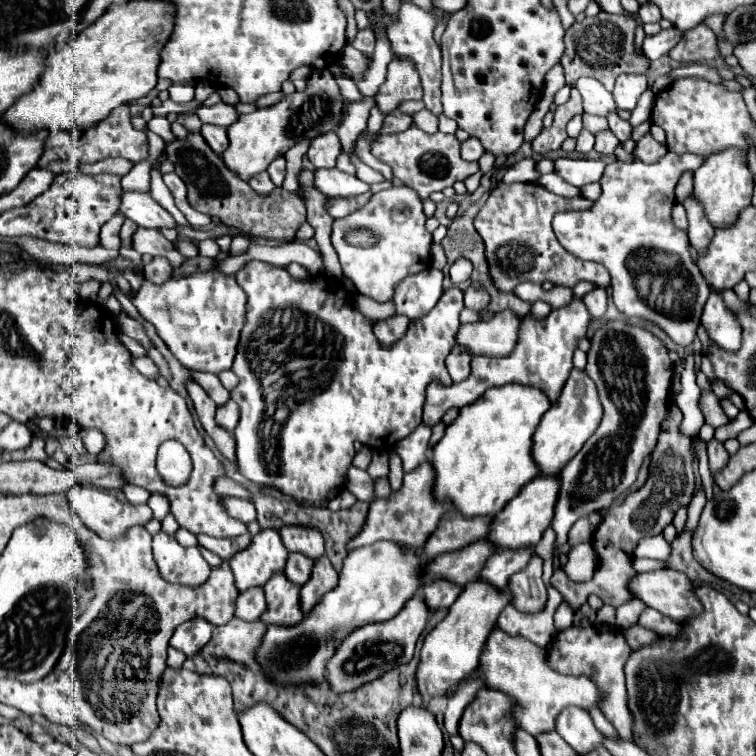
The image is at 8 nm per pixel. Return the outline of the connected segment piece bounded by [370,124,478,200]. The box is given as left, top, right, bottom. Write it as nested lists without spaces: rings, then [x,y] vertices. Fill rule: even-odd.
[[[416,124],[400,134],[378,136],[370,144],[370,152],[388,166],[394,166],[394,176],[402,178],[406,186],[414,188],[422,200],[428,198],[432,192],[442,192],[454,182],[466,180],[468,176],[478,172],[478,162],[466,162],[460,158],[460,142],[454,134],[436,132],[430,136],[422,132]]]

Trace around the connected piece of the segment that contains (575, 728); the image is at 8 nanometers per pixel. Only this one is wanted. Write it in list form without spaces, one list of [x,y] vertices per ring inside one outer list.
[[[568,706],[556,718],[556,732],[578,752],[586,754],[594,746],[602,744],[602,734],[596,730],[588,710]]]

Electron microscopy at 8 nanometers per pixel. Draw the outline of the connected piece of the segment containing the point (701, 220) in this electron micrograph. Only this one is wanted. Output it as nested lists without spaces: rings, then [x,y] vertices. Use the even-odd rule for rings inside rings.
[[[692,194],[682,202],[682,206],[688,212],[688,222],[690,222],[688,236],[690,236],[690,244],[696,250],[704,250],[708,246],[710,238],[714,236],[714,228],[712,228],[712,224],[708,224],[708,220],[704,216],[704,208],[700,208],[700,202],[694,200]]]

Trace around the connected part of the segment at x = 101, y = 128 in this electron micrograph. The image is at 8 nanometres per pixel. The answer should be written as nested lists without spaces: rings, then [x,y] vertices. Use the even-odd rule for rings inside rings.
[[[120,106],[116,110],[110,112],[108,118],[104,118],[102,122],[94,124],[92,128],[88,128],[82,138],[78,142],[74,142],[68,150],[66,150],[66,158],[70,160],[78,160],[82,164],[92,164],[92,162],[98,162],[98,160],[104,160],[108,156],[122,156],[122,158],[128,158],[132,160],[134,164],[144,160],[148,156],[148,140],[146,140],[146,134],[136,130],[132,124],[130,124],[130,112],[128,112],[128,106]]]

